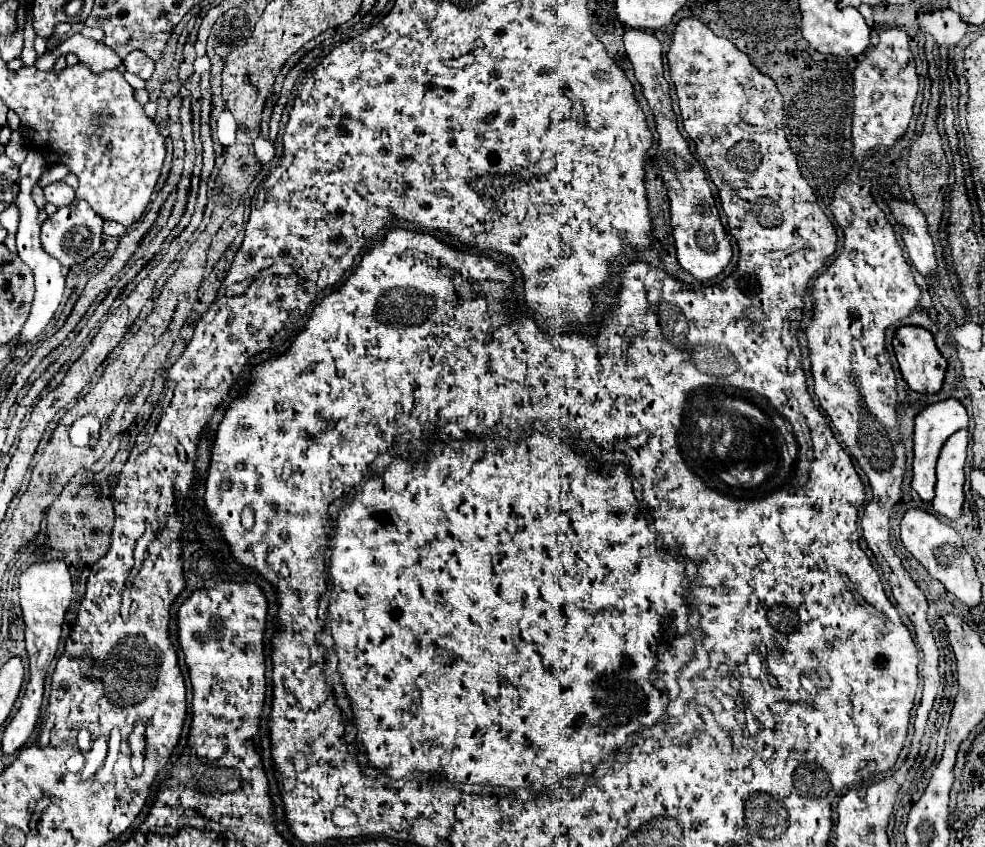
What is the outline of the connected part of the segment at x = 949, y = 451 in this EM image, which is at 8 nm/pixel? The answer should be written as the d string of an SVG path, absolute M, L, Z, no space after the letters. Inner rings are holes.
M967 429L955 433L945 441L937 461L937 485L935 499L931 501L933 511L943 517L959 519L963 509L963 483L965 483L965 459L967 459Z

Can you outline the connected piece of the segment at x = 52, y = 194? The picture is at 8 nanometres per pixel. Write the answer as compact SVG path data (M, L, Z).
M63 181L51 183L43 191L45 191L45 199L49 203L57 205L57 207L65 207L65 205L71 205L75 201L75 191L67 183L63 183Z

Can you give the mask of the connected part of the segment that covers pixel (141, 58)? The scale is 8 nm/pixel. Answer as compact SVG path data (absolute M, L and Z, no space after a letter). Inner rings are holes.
M133 51L133 53L129 53L129 55L125 57L123 65L125 65L125 69L127 69L129 73L133 73L133 75L145 79L145 81L147 81L147 79L153 75L153 71L155 71L155 63L153 63L143 51Z

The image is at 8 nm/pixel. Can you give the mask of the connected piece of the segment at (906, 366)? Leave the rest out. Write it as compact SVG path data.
M915 325L899 327L893 335L893 351L895 351L897 363L899 363L899 371L905 379L905 383L909 385L909 389L913 389L917 393L937 393L941 389L947 361L937 351L933 335L927 329L915 327Z

